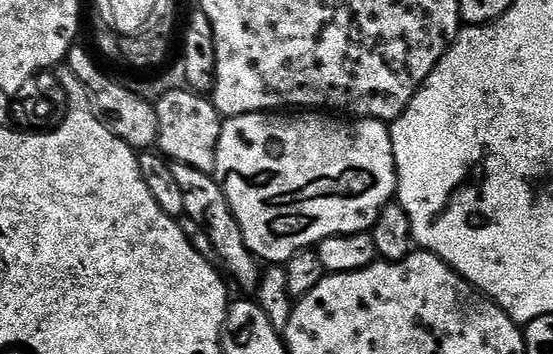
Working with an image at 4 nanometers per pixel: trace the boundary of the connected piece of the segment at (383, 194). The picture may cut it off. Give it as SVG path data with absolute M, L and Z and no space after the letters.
M269 111L230 117L224 121L222 135L218 139L218 163L214 176L220 182L222 191L238 219L238 227L242 227L244 242L250 252L264 263L287 263L295 253L311 250L320 242L330 239L334 235L366 233L375 227L380 212L396 196L396 164L394 163L392 130L382 121L341 119L339 116L329 115L324 111L296 111L291 115L284 111Z

